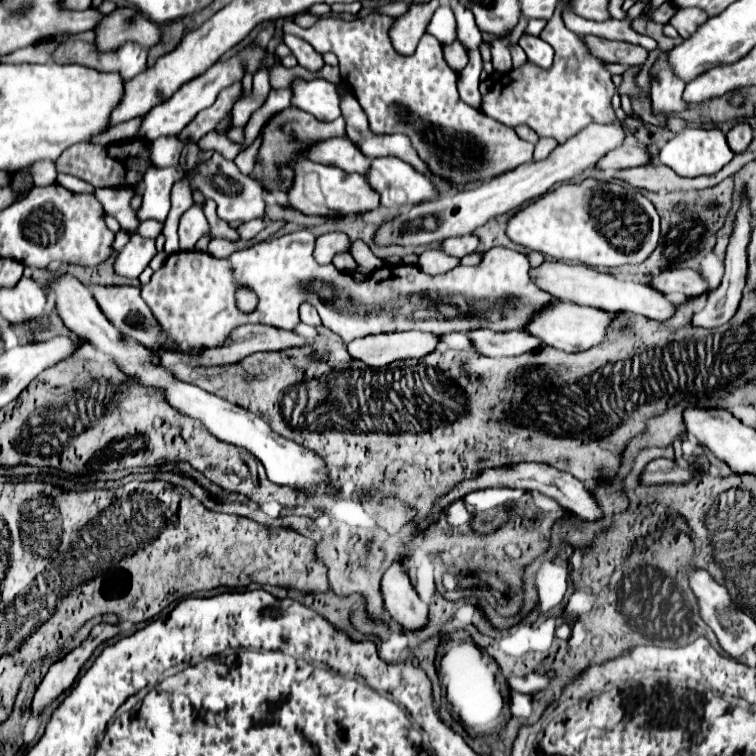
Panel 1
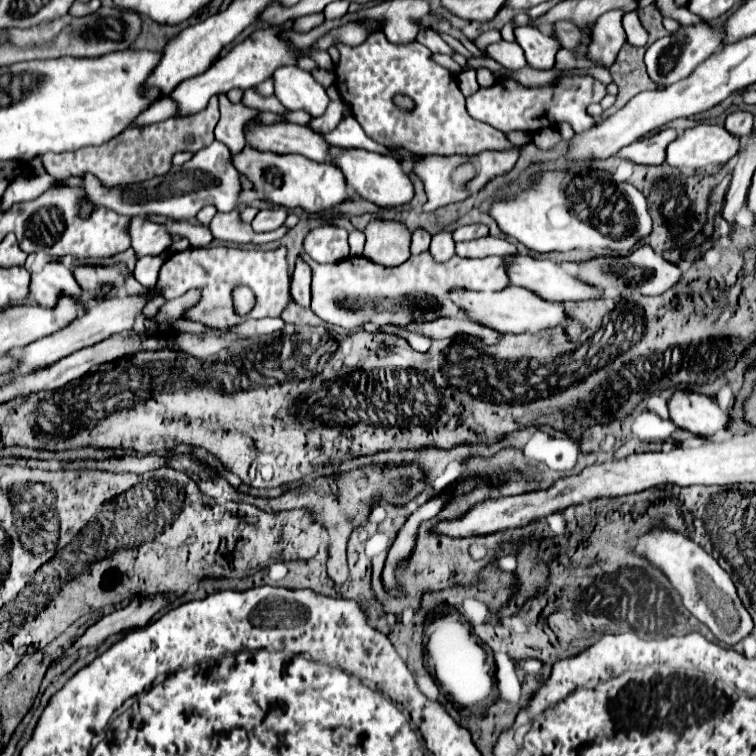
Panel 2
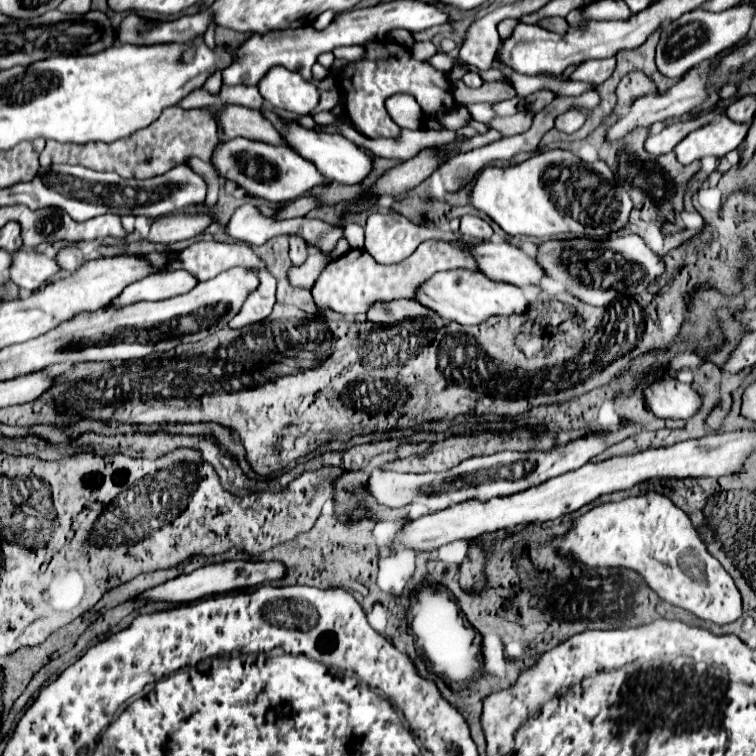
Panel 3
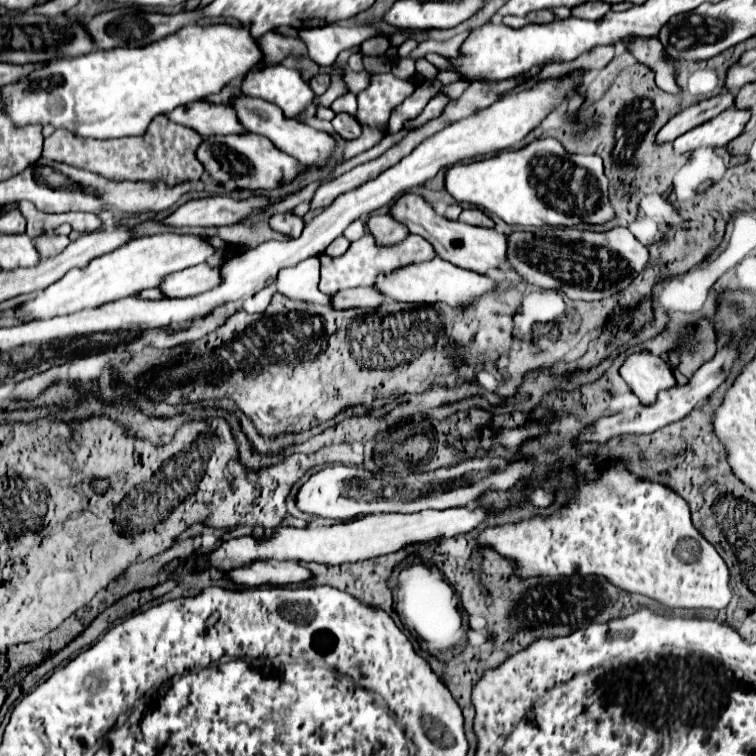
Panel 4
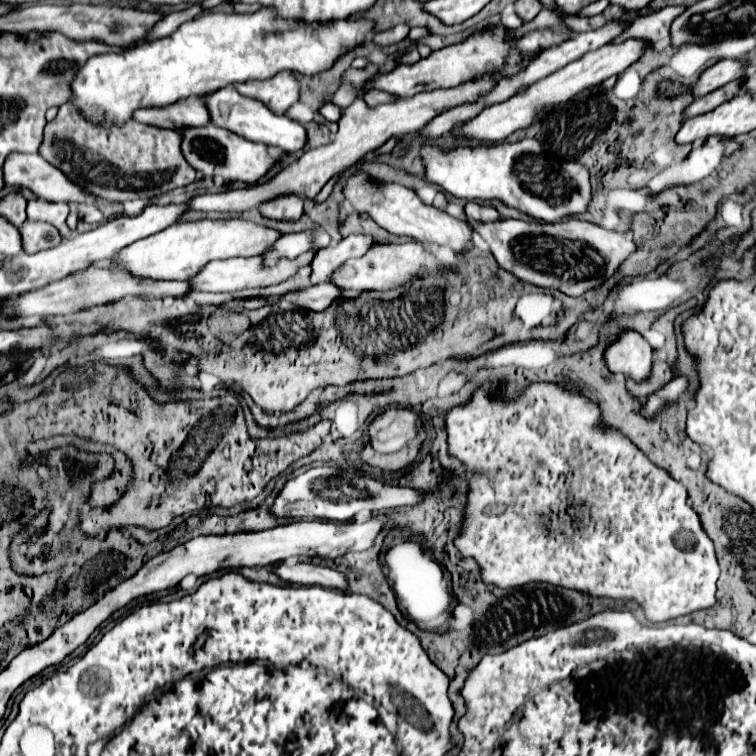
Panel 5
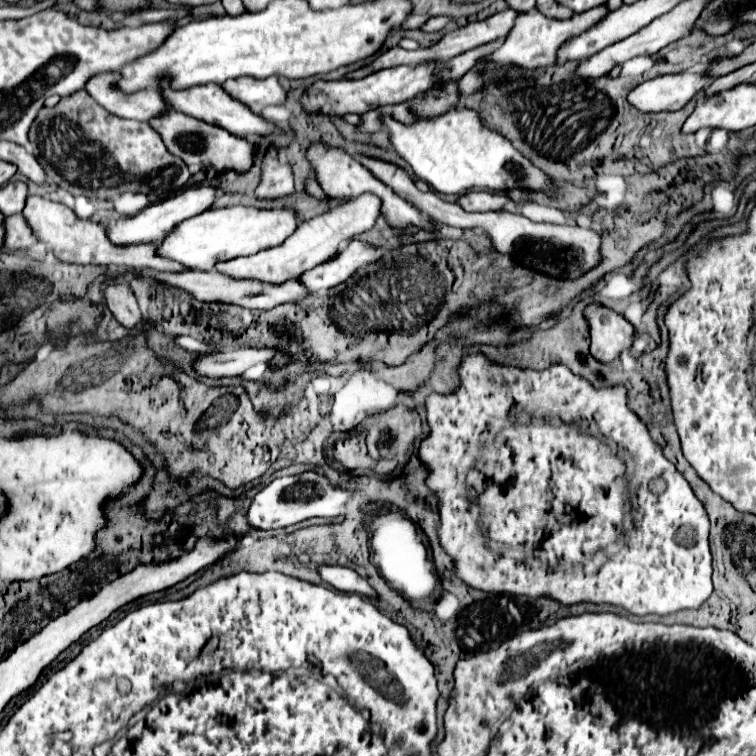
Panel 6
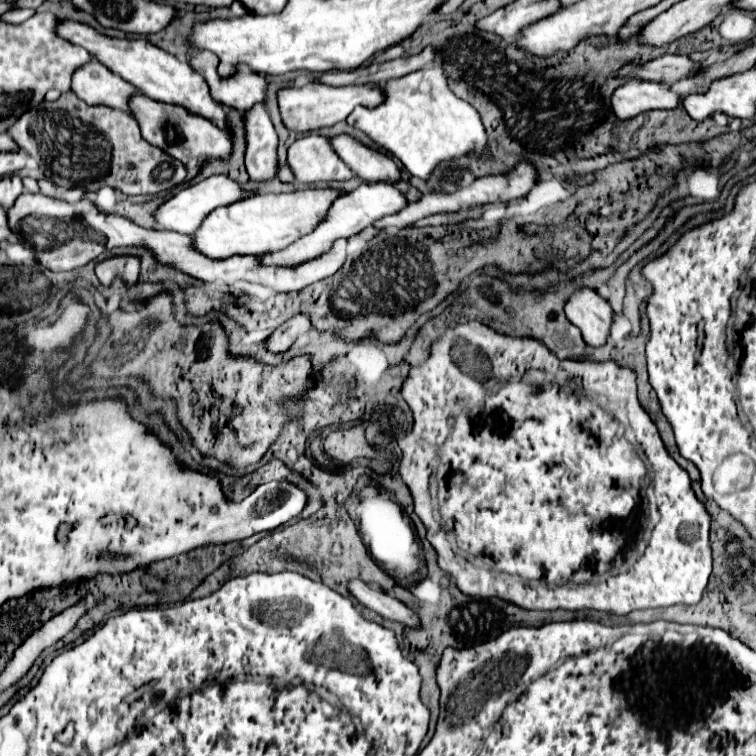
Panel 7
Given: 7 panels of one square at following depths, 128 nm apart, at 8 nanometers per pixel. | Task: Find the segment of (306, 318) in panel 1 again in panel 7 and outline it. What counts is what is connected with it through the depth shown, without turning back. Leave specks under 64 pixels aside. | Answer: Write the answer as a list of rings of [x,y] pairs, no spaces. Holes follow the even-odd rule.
[[[256,104],[242,114],[244,118],[244,136],[246,136],[246,152],[244,166],[254,182],[262,182],[268,178],[276,178],[276,144],[278,136],[270,122],[264,104]]]

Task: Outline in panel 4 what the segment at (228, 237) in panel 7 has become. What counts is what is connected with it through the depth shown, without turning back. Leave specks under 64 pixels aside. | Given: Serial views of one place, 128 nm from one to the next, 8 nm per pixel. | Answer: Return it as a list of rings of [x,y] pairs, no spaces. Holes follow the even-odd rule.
[[[174,232],[136,238],[124,244],[122,248],[92,260],[84,270],[70,270],[62,280],[48,286],[36,300],[30,300],[20,310],[16,310],[14,316],[30,322],[30,320],[48,320],[54,316],[72,314],[82,308],[96,308],[104,302],[114,302],[114,300],[138,294],[144,288],[158,288],[164,276],[170,276],[172,272],[180,272],[188,266],[202,264],[214,254],[222,254],[224,262],[232,258],[232,254],[212,248],[208,240],[210,240],[208,236],[174,234]]]

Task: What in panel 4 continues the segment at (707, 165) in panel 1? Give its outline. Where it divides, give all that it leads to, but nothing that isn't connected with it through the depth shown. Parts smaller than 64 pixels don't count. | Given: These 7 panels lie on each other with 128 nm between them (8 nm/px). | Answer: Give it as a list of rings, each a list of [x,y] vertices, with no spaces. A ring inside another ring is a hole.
[[[736,106],[724,110],[720,116],[704,122],[702,126],[696,126],[684,134],[680,134],[672,144],[676,154],[692,152],[700,146],[716,148],[726,146],[730,140],[742,134],[746,122],[750,120],[750,110],[740,110]]]

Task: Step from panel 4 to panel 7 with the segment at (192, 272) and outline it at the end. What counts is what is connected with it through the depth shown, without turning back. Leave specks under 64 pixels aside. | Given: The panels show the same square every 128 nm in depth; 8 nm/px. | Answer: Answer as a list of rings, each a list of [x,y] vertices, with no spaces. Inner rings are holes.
[[[360,184],[354,192],[338,198],[338,200],[332,204],[326,220],[324,220],[314,232],[302,236],[300,240],[296,240],[294,244],[290,244],[288,248],[284,248],[284,250],[280,250],[280,252],[268,254],[268,256],[264,258],[264,264],[296,266],[296,264],[302,264],[302,262],[306,262],[306,260],[312,260],[312,258],[316,258],[318,254],[326,252],[336,238],[350,238],[352,234],[358,234],[358,232],[362,232],[364,228],[372,226],[376,220],[380,220],[380,218],[384,218],[384,216],[388,216],[388,214],[398,214],[406,204],[408,204],[406,196],[404,196],[396,186],[392,186],[392,184]]]

